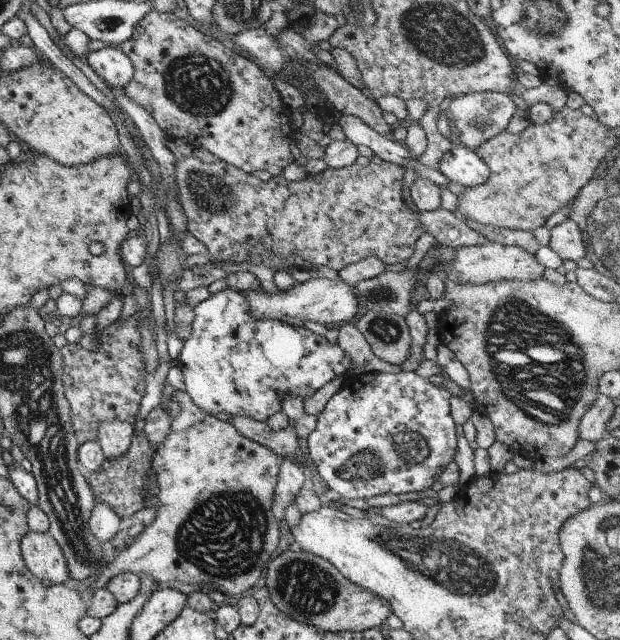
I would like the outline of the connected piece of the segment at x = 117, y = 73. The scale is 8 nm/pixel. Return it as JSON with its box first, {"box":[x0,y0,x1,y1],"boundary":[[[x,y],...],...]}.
{"box":[85,46,133,89],"boundary":[[[118,46],[89,52],[85,61],[109,89],[125,89],[133,77],[133,65]]]}

